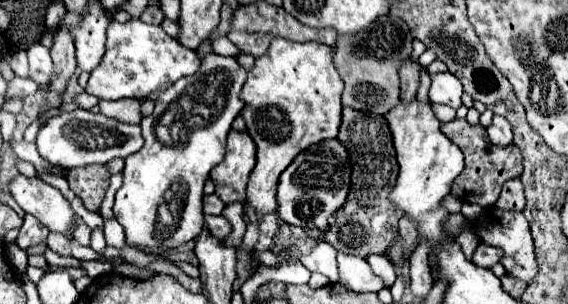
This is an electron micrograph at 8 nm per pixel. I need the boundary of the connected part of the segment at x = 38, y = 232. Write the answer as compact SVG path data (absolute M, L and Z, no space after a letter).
M26 214L24 217L24 224L20 228L20 234L16 238L16 244L20 248L28 248L32 244L40 244L46 242L48 230L43 226L32 214Z

